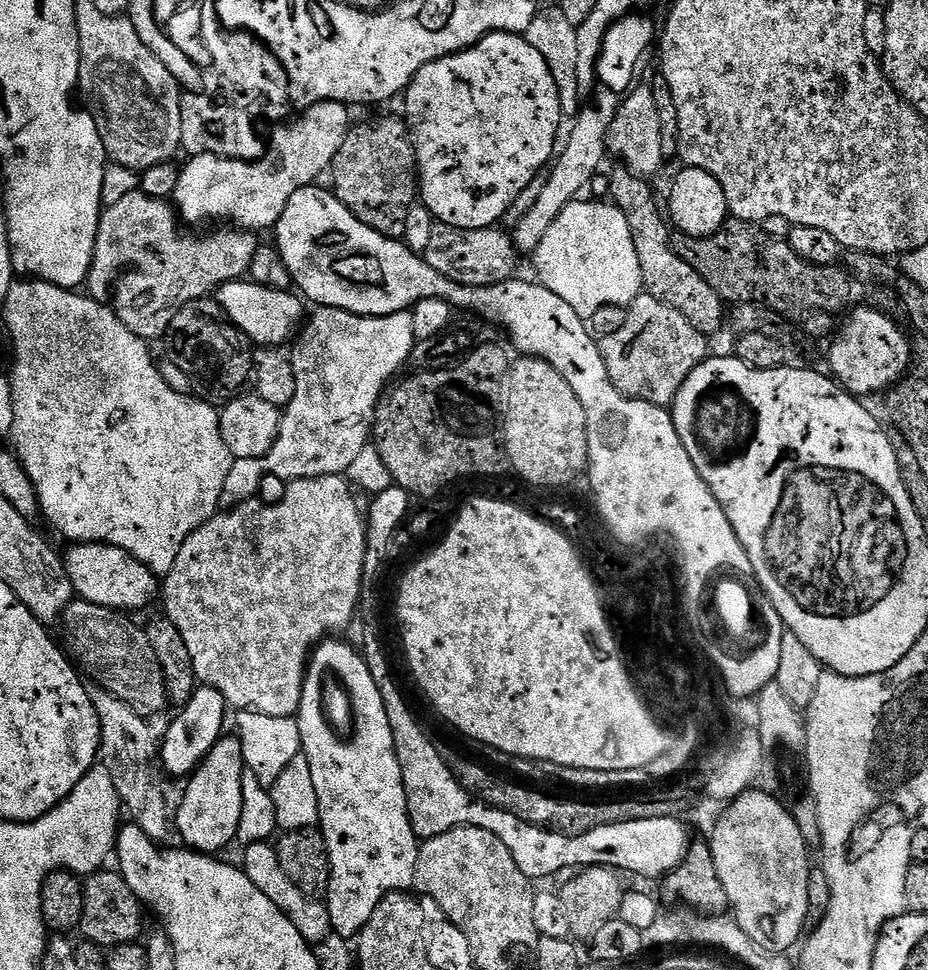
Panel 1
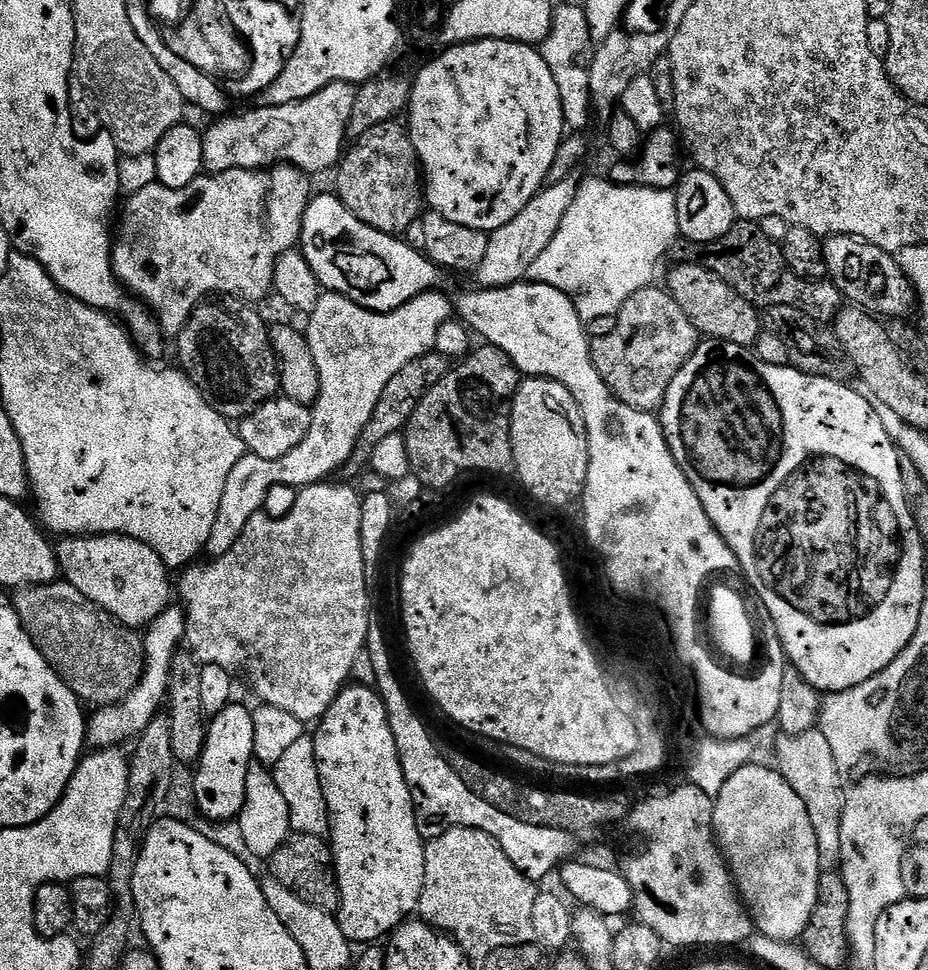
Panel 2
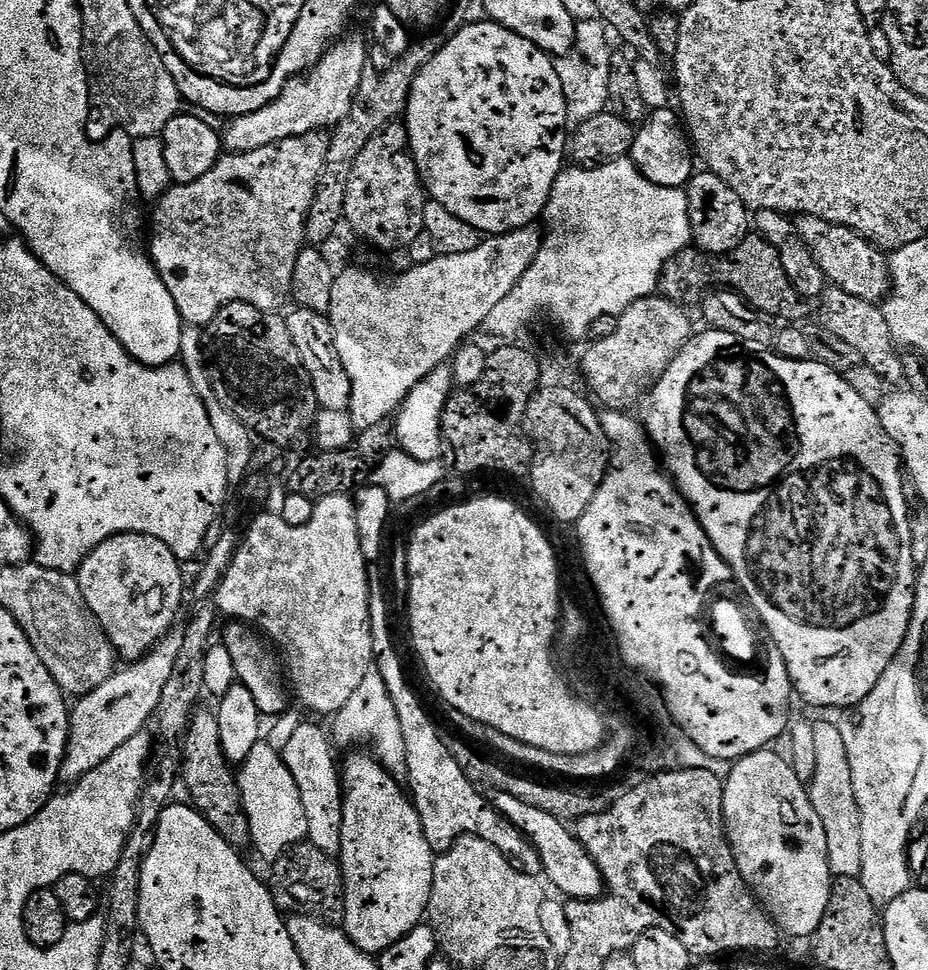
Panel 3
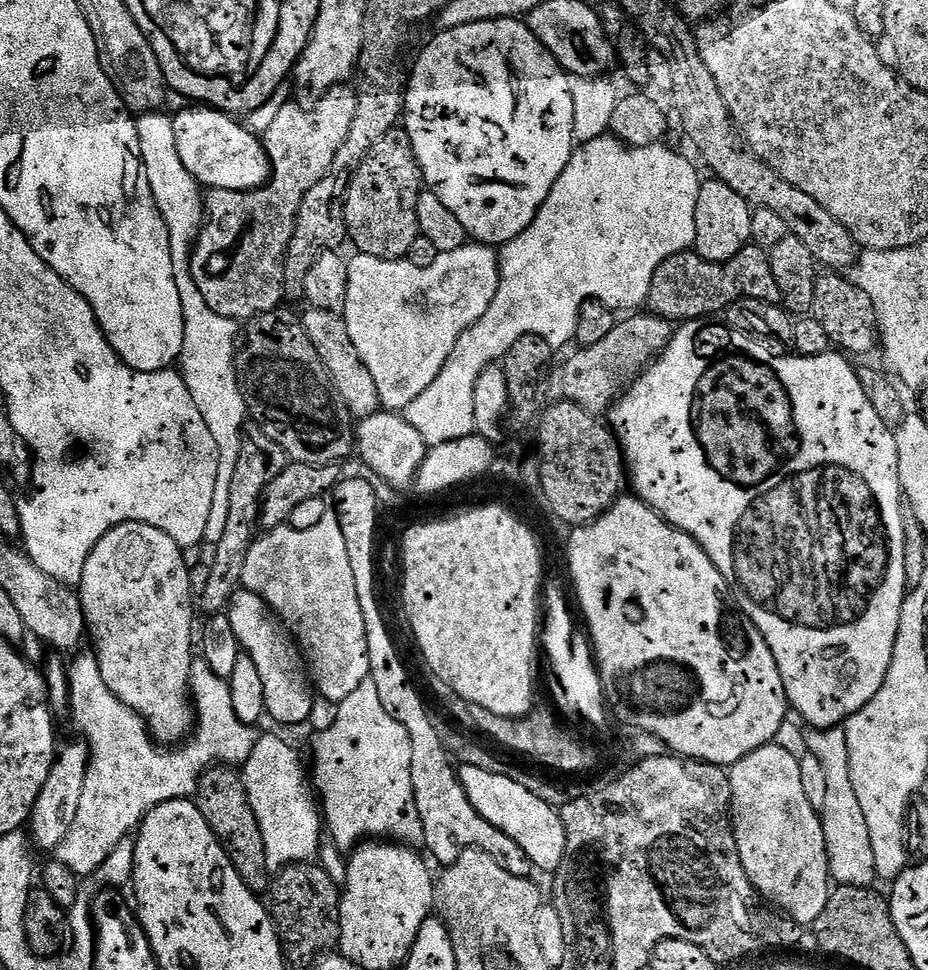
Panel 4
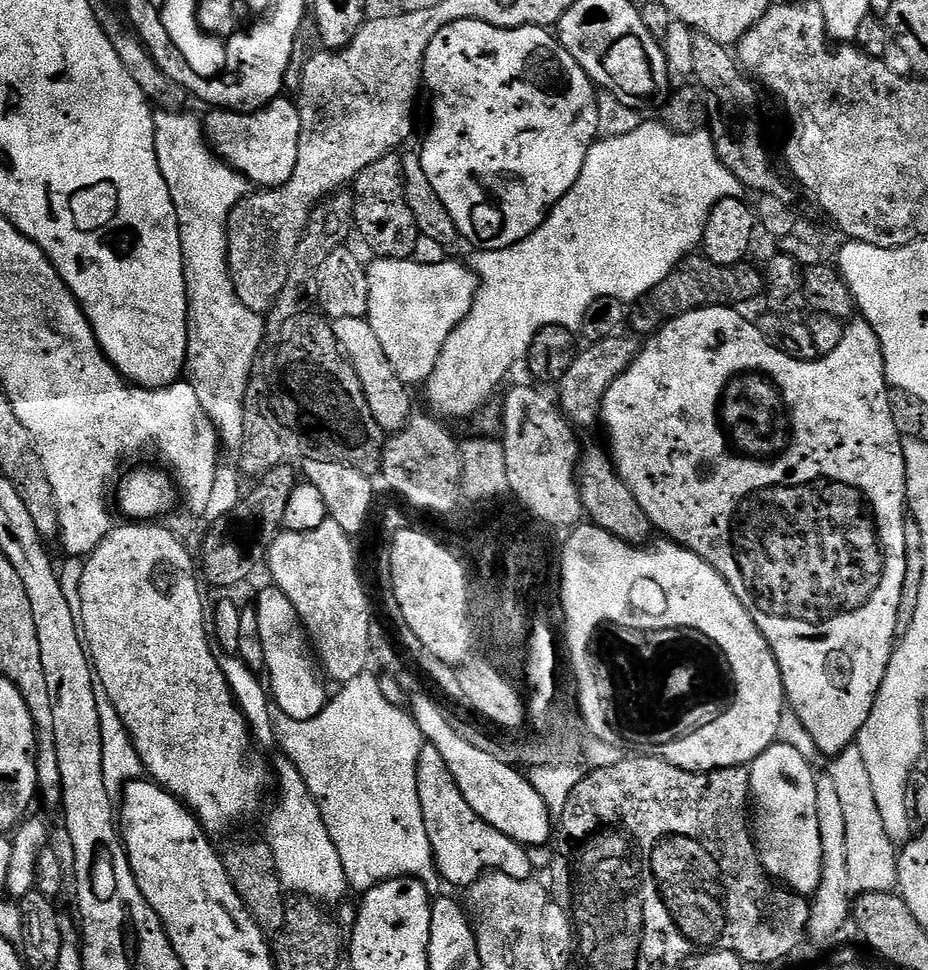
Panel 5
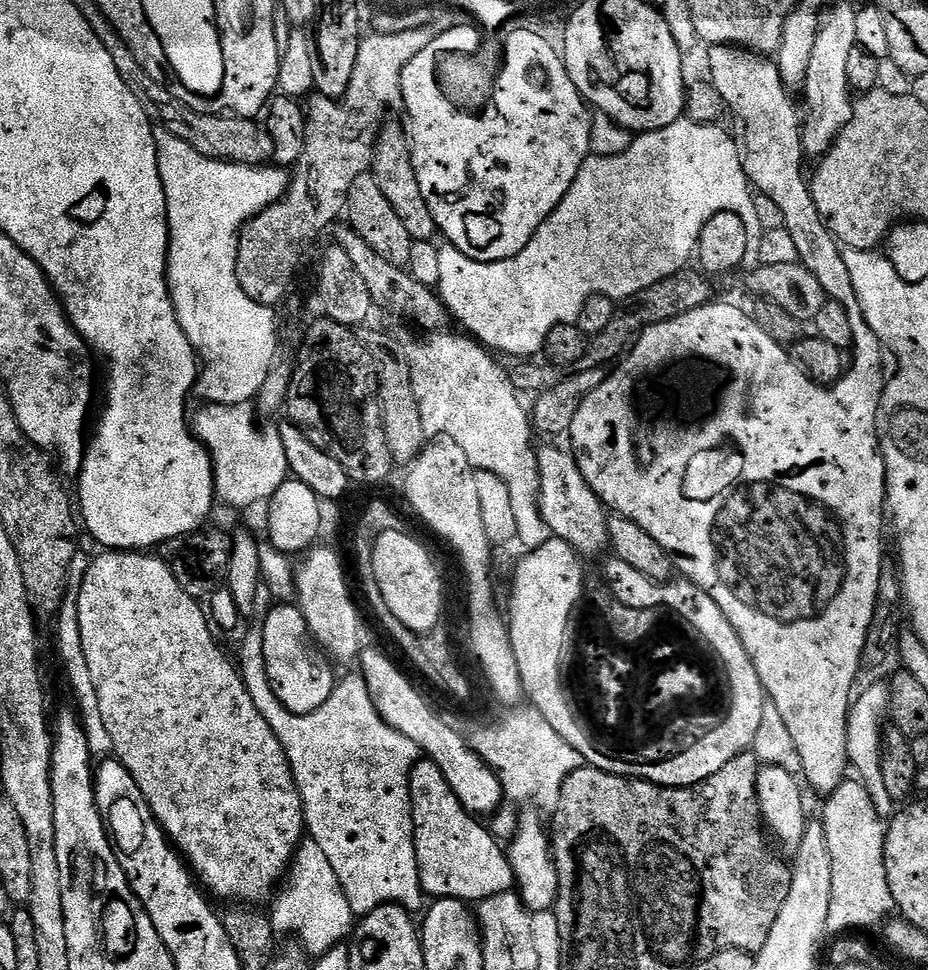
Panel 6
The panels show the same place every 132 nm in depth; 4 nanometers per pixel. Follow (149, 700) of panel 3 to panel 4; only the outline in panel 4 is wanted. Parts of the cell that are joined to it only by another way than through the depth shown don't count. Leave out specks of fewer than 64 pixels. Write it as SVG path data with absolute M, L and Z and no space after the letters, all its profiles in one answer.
M79 743L68 744L65 748L63 745L57 751L56 761L50 766L50 774L46 774L46 783L42 785L42 794L38 794L38 802L34 802L34 810L28 817L26 828L30 833L31 843L39 851L41 848L48 854L55 853L66 834L70 834L74 818L78 818L78 806L82 803L82 789L86 787L86 770L90 759L87 743Z

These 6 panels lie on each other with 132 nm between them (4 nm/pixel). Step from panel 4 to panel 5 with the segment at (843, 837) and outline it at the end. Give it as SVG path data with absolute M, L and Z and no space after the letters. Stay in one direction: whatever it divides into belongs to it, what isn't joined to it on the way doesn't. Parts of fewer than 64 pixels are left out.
M859 747L842 749L827 765L826 775L834 778L834 787L842 802L842 815L846 818L846 874L853 893L893 891L897 887L898 848L882 826L882 816L878 814L878 804L874 802L874 790L870 786L870 774L866 774Z

